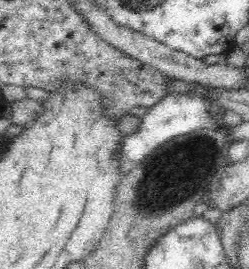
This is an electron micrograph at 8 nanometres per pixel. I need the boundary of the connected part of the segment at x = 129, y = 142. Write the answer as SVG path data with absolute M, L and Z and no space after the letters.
M189 93L165 95L141 116L138 129L134 133L123 136L115 159L121 161L122 168L131 168L132 165L135 166L140 161L144 161L145 157L148 157L154 149L159 145L166 144L173 137L190 133L201 127L221 129L223 124L220 121L220 114L217 114L215 119L210 119L207 112L210 107L216 107L215 103L210 103L199 95L189 95Z

